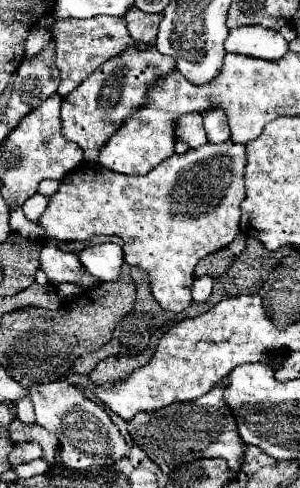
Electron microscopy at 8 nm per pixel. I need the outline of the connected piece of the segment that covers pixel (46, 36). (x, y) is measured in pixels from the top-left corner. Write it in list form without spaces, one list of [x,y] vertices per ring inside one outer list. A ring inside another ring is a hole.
[[[39,26],[33,28],[27,38],[27,44],[25,44],[25,56],[35,56],[39,50],[43,50],[47,40],[51,40],[51,34],[47,30],[43,30]]]

